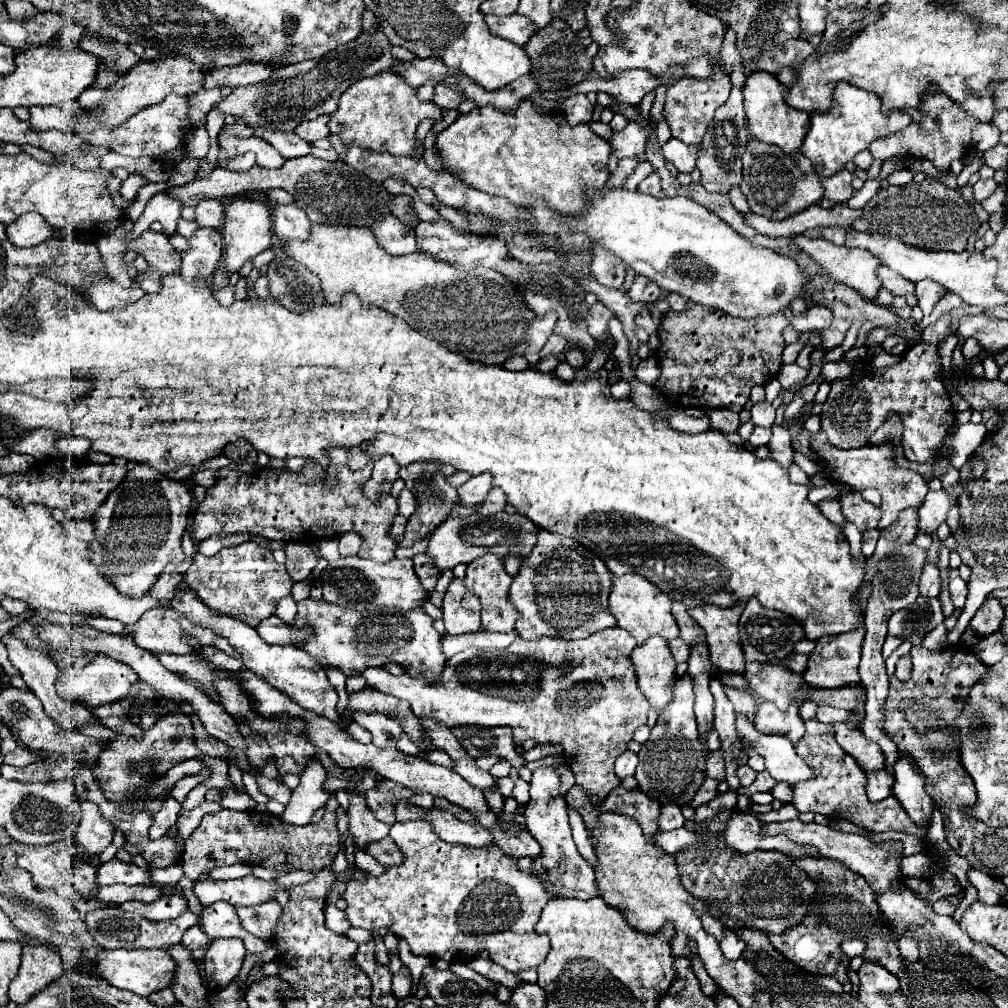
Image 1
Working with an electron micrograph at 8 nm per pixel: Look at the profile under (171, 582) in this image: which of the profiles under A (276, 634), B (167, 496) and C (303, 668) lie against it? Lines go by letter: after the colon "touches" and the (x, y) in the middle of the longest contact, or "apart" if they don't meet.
A: apart
B: touches (162, 573)
C: touches (174, 594)

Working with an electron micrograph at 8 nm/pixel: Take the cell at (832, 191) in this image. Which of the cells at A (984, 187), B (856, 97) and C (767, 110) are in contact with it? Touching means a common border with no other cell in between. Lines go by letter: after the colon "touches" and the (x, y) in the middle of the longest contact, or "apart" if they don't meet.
A: apart
B: touches (832, 175)
C: apart

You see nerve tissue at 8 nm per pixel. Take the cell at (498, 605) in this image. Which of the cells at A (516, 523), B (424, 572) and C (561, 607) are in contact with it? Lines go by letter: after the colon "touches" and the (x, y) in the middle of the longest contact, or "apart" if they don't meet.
A: touches (484, 555)
B: apart
C: touches (513, 603)

